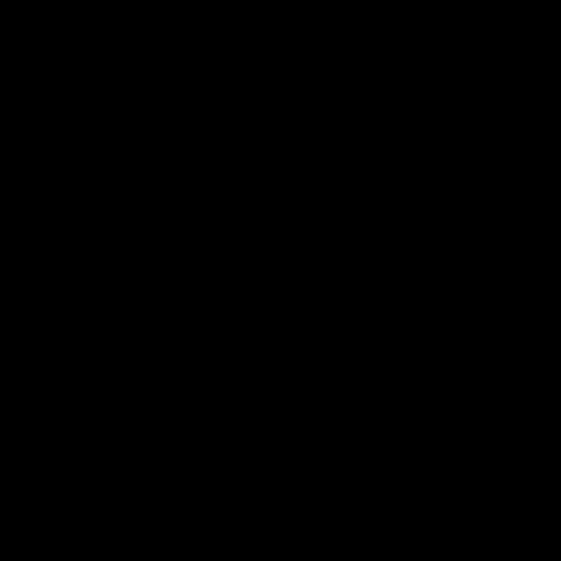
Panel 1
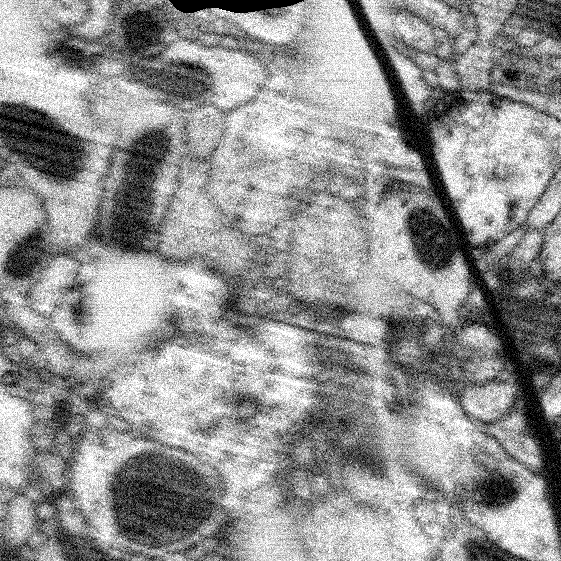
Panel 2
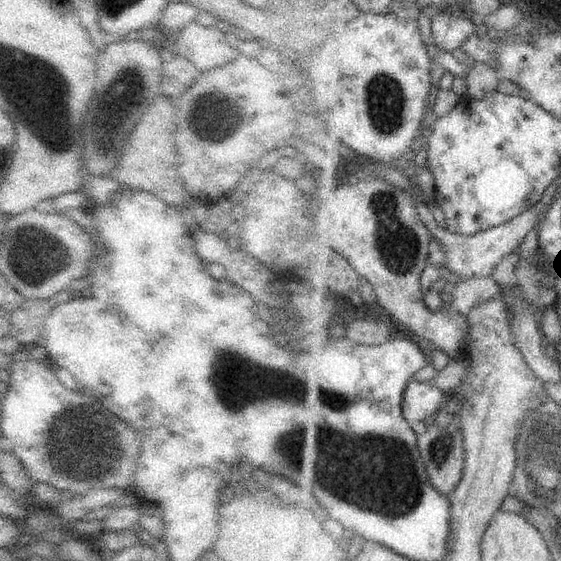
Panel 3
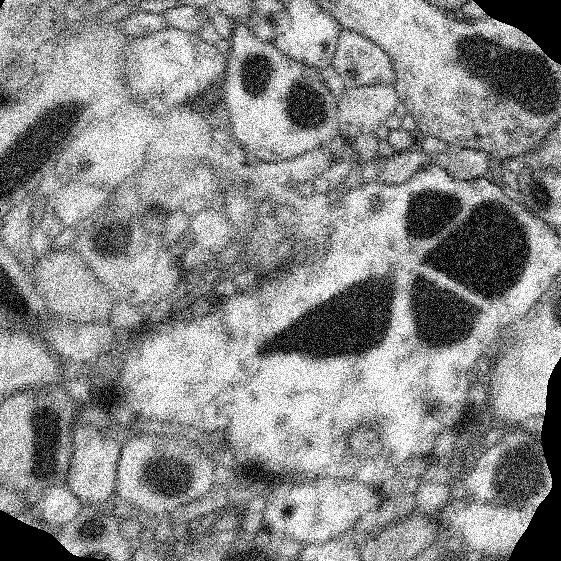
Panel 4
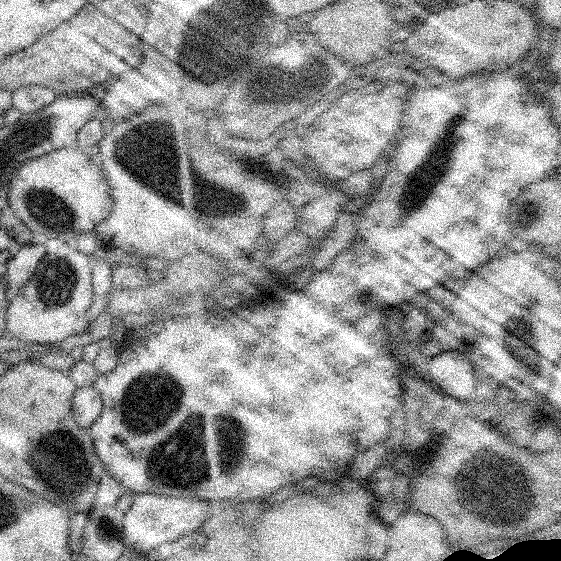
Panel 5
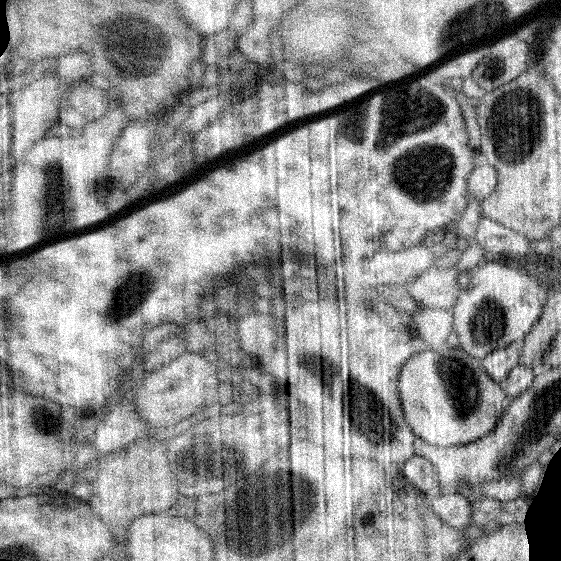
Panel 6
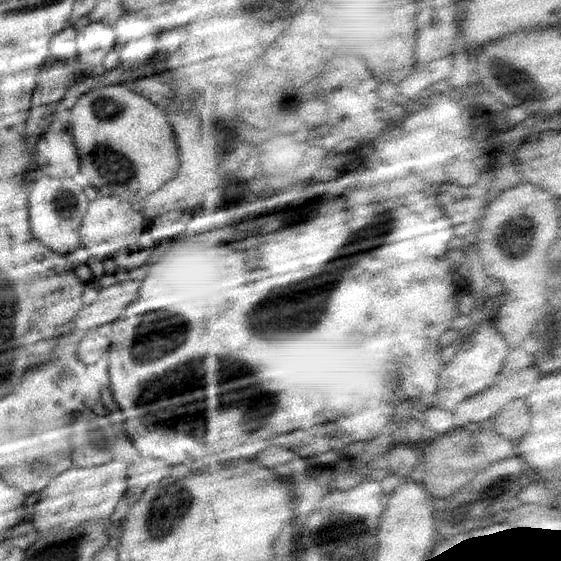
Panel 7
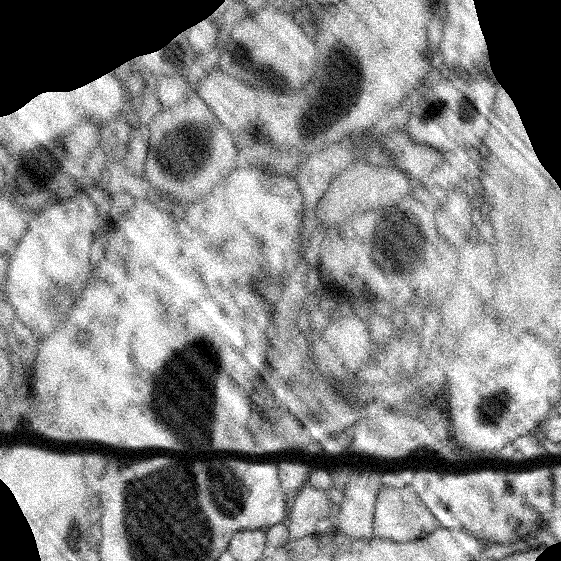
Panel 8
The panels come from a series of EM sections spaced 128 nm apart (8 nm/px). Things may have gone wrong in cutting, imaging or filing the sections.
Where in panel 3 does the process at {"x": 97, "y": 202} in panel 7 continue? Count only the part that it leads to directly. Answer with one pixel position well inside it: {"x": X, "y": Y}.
{"x": 468, "y": 293}

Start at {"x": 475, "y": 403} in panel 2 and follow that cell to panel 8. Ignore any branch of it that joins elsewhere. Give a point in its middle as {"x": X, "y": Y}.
{"x": 247, "y": 548}

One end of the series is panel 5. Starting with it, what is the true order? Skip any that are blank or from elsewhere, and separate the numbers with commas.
5, 6, 7, 4, 8, 3, 2

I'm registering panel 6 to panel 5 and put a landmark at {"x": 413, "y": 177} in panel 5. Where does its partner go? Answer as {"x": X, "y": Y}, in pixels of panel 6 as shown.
{"x": 113, "y": 330}

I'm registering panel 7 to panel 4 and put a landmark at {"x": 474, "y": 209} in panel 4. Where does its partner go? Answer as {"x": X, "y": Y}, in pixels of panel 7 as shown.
{"x": 134, "y": 370}

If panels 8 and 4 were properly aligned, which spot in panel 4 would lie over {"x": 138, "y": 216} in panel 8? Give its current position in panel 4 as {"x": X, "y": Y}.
{"x": 241, "y": 465}

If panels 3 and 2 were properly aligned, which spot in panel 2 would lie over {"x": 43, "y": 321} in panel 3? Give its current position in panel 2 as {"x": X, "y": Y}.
{"x": 97, "y": 379}

